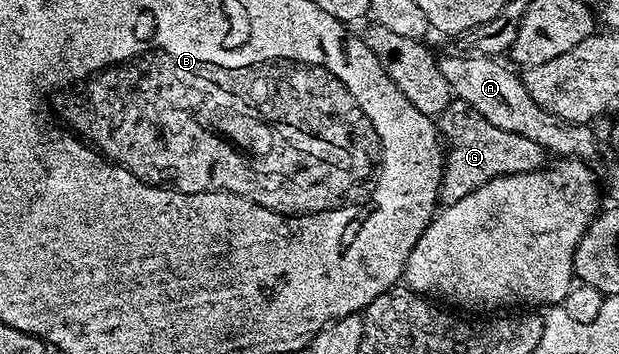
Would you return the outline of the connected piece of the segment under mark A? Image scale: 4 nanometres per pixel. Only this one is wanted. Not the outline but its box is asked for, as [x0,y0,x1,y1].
[439,55,601,163]

